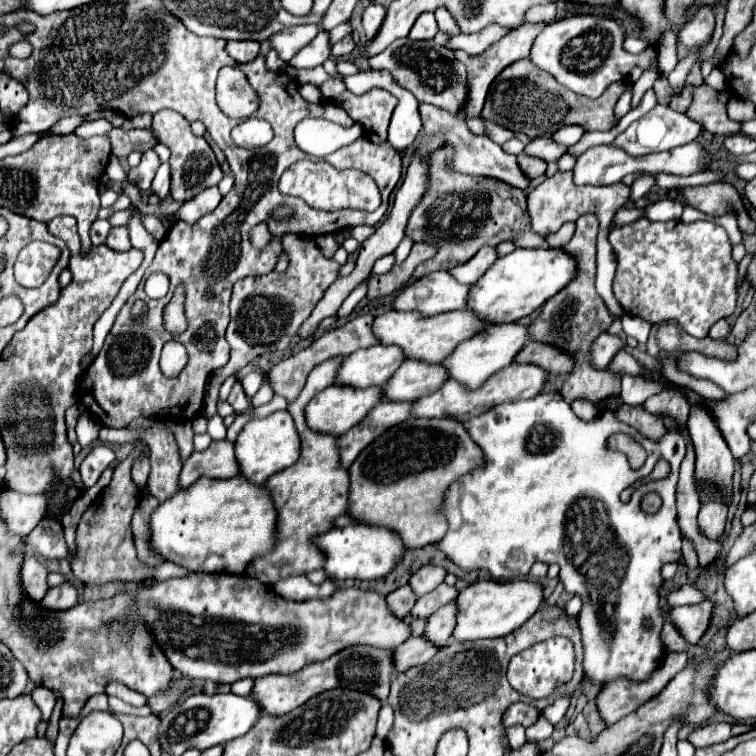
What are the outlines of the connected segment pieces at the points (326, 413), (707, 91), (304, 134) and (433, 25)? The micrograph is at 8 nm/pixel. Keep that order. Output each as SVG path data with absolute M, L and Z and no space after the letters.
M335 385L323 389L317 397L313 397L305 407L305 423L315 433L327 433L327 435L343 435L351 427L359 425L363 417L373 409L379 401L379 387L375 389L335 389Z
M699 85L693 93L693 103L687 111L687 115L701 123L707 131L711 133L721 133L721 135L733 135L733 133L739 133L741 129L741 123L737 121L731 121L727 117L727 111L725 111L725 105L719 103L717 99L717 91L711 89L709 85Z
M303 119L295 127L295 141L297 145L313 157L323 159L325 155L331 155L333 151L351 145L363 135L363 129L359 123L355 123L349 129L335 127L333 121L327 119Z
M423 13L417 21L415 21L415 25L413 25L413 29L411 29L411 33L409 33L409 39L413 39L413 41L425 41L425 39L433 39L435 37L435 33L437 33L437 21L435 21L435 15L433 13Z

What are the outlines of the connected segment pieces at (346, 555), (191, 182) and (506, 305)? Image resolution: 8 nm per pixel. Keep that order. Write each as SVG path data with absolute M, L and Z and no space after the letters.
M351 525L329 529L315 537L315 547L325 555L325 573L337 581L345 579L379 579L395 569L403 557L403 541L383 533L383 529L367 529L367 525Z
M163 109L163 111L155 113L151 127L157 133L159 141L171 149L169 163L171 163L171 173L173 173L173 177L171 177L173 199L187 201L187 199L195 197L199 191L203 191L207 187L213 187L221 181L223 171L221 171L221 167L215 159L215 153L211 151L209 143L203 137L193 135L193 131L189 127L189 121L183 115L175 113L171 109Z
M515 249L513 253L499 257L491 269L475 285L469 289L467 309L473 311L479 319L501 325L501 323L515 323L521 317L531 315L539 309L547 299L557 295L575 275L577 263L569 257L563 249Z

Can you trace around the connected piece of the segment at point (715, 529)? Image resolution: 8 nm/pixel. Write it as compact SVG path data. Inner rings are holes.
M705 503L699 511L699 527L701 527L703 535L717 541L725 531L725 517L727 517L725 505Z

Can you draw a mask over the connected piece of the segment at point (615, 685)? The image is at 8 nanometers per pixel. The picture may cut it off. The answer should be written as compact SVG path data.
M669 653L661 661L659 669L655 669L655 673L651 673L651 677L645 681L631 681L621 677L605 683L595 699L599 717L605 721L605 725L613 725L639 705L655 697L655 693L659 693L659 689L663 689L663 685L667 685L667 681L671 681L671 677L675 677L675 673L685 667L685 663L685 653Z

